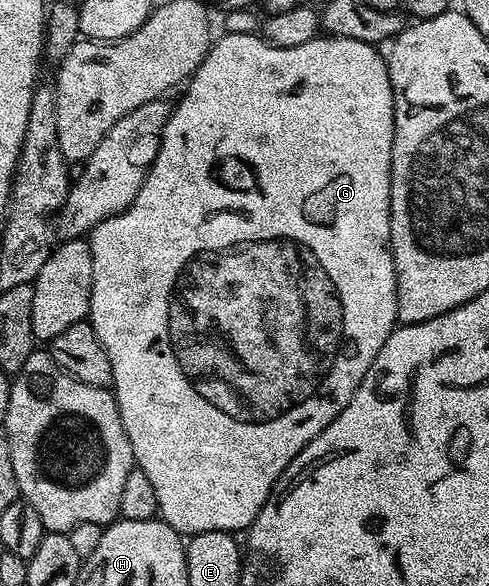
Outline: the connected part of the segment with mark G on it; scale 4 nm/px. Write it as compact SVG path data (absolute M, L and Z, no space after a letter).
M258 33L223 34L221 38L215 38L211 42L210 52L185 84L186 92L183 93L182 100L173 104L168 121L157 140L158 156L150 166L150 172L146 174L144 185L132 201L132 205L127 211L121 211L119 215L113 215L103 223L97 223L88 235L92 253L92 297L88 321L93 325L96 337L100 337L100 345L104 345L108 353L108 361L112 361L114 399L118 402L118 412L122 418L124 433L128 433L128 441L132 445L137 470L142 471L144 477L148 477L148 482L152 484L152 490L155 491L158 502L158 515L162 522L167 523L173 531L177 531L183 537L209 531L245 532L250 522L257 517L260 509L268 501L270 491L284 473L284 469L288 469L293 459L345 409L348 401L352 401L360 381L364 381L364 373L368 373L372 361L376 361L376 353L380 353L384 341L388 341L388 337L394 332L398 323L396 273L394 258L390 252L390 158L394 144L394 90L390 84L386 59L378 56L377 46L351 39L315 37L304 45L277 47Z

